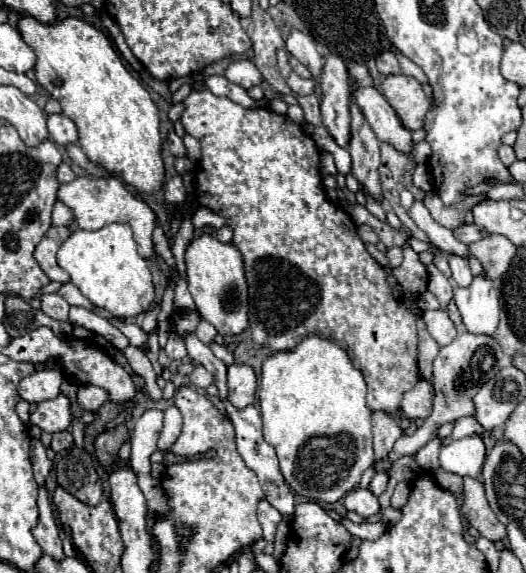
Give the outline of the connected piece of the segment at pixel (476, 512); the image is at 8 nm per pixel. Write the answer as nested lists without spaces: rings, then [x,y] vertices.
[[[463,478],[463,516],[471,526],[479,530],[481,536],[489,540],[501,540],[507,536],[505,526],[497,520],[493,514],[487,498],[485,498],[485,486],[477,478]]]

